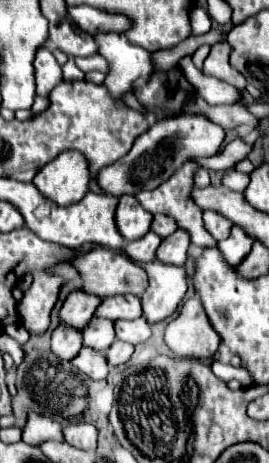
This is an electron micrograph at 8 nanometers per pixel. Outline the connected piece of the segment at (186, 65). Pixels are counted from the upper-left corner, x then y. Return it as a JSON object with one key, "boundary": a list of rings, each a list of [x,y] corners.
{"boundary":[[[185,56],[179,60],[179,70],[185,74],[185,78],[193,84],[195,92],[209,104],[233,104],[241,98],[241,92],[217,78],[209,78],[195,70],[191,56]]]}

